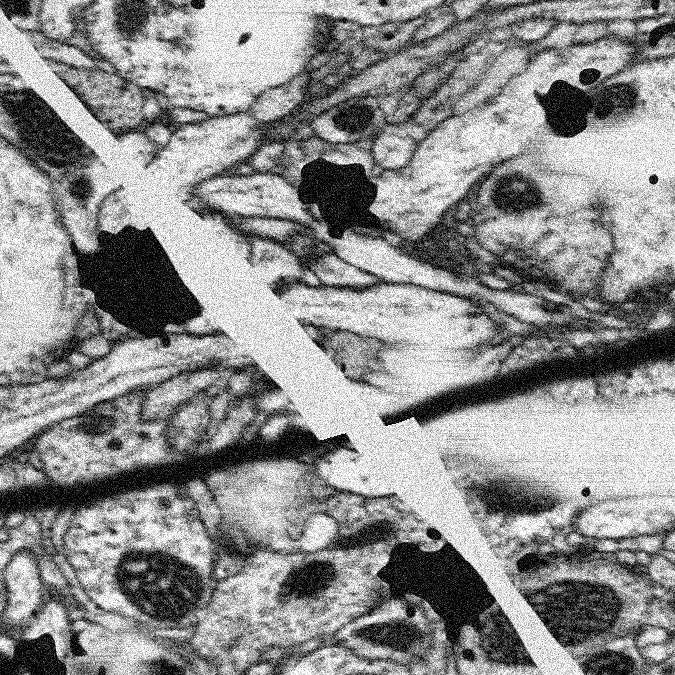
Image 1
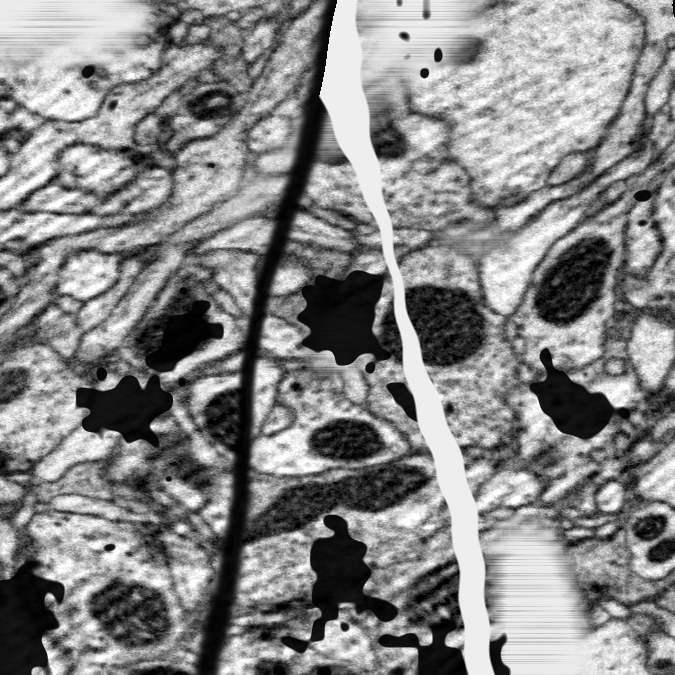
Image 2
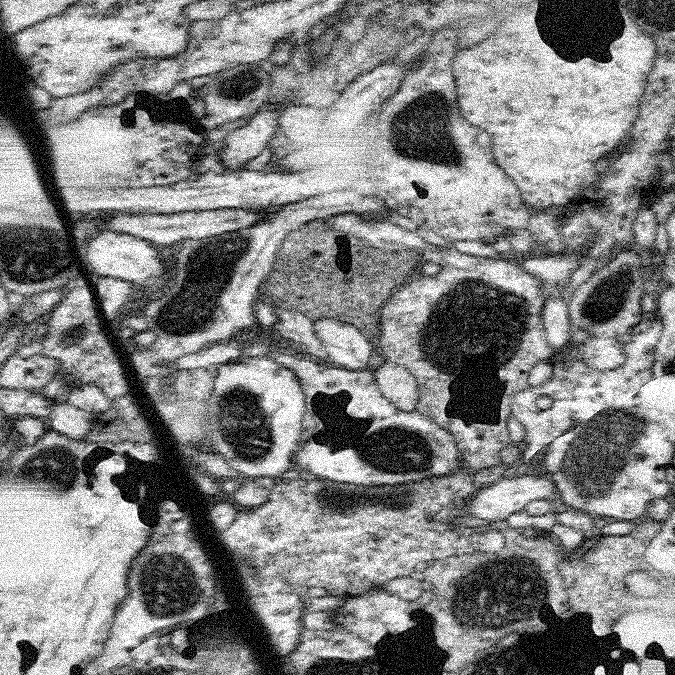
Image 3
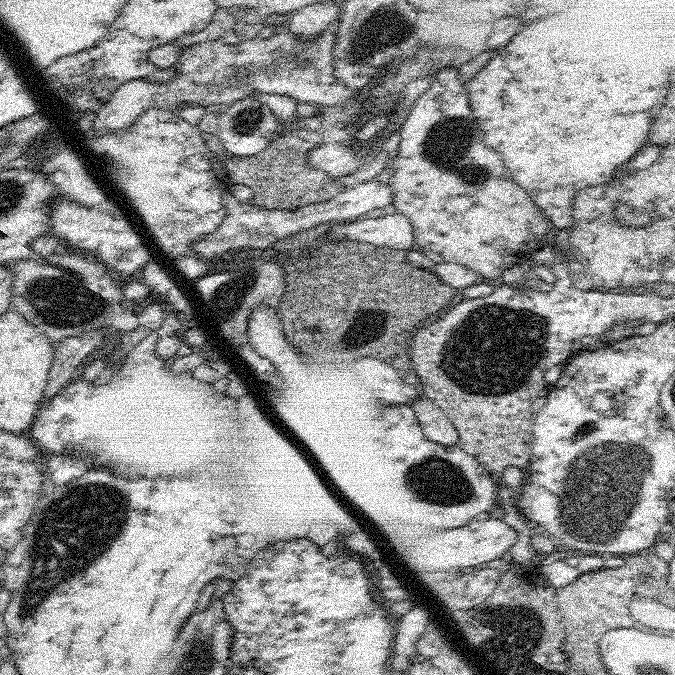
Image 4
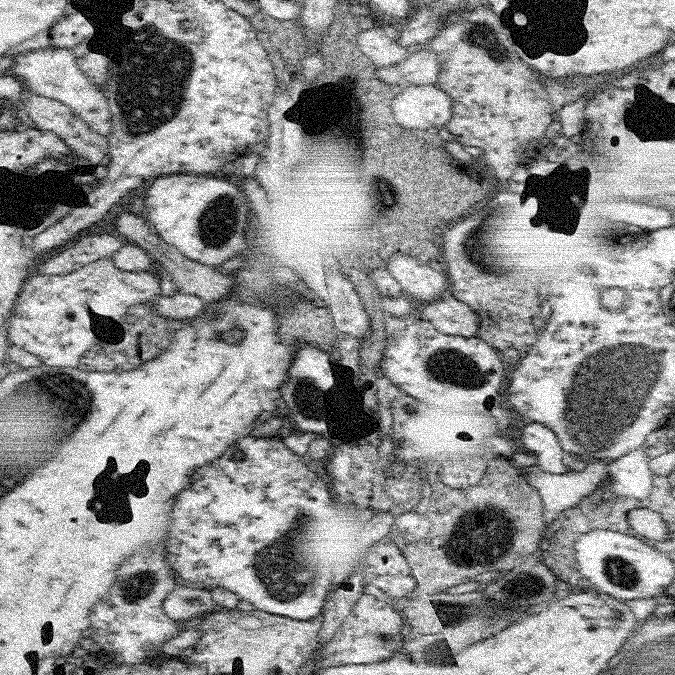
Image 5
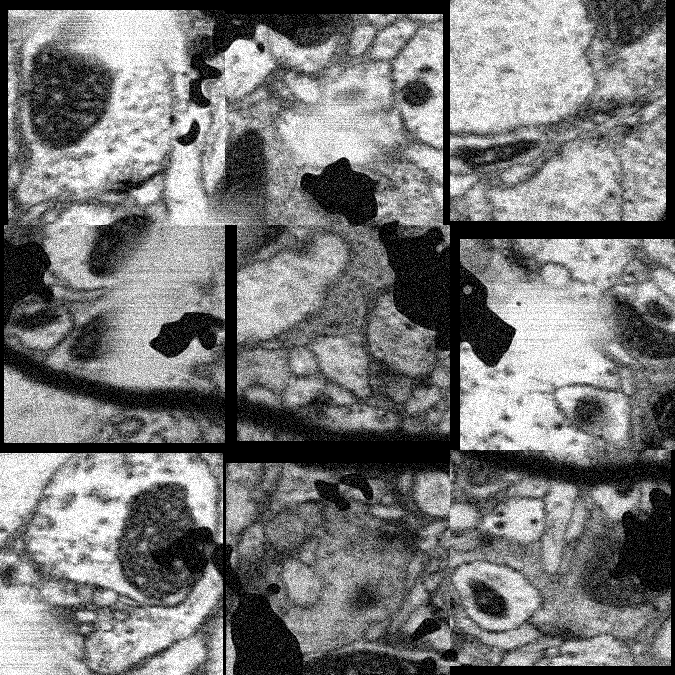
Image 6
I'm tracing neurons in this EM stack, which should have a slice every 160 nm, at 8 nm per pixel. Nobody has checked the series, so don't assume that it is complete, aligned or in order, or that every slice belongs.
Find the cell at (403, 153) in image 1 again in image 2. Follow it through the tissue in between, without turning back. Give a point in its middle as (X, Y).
(273, 133)

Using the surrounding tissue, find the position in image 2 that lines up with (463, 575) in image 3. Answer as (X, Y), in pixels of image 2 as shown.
(404, 584)

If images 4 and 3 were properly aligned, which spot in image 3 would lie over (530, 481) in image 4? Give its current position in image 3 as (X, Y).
(500, 457)

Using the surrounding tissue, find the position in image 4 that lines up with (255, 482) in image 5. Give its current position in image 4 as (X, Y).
(285, 572)

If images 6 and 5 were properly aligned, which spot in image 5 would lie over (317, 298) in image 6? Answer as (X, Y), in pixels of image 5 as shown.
(401, 236)

